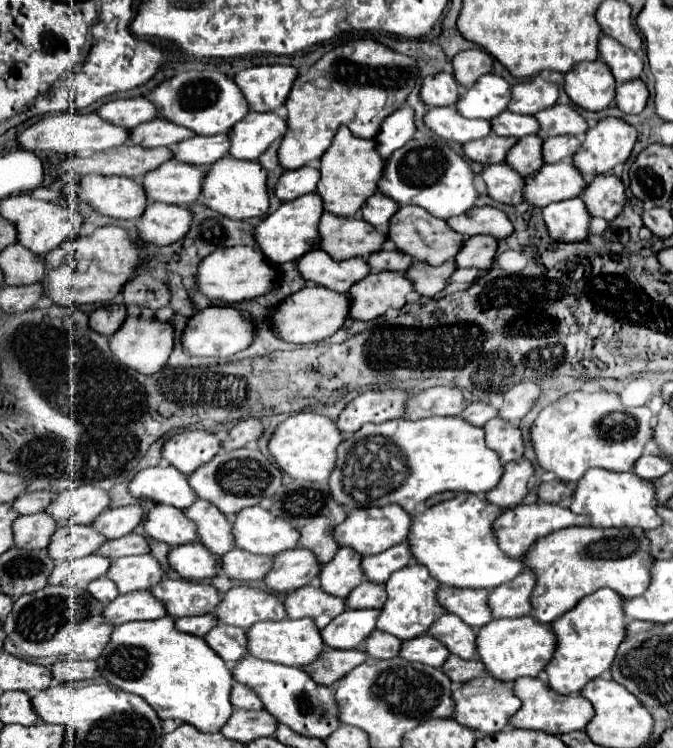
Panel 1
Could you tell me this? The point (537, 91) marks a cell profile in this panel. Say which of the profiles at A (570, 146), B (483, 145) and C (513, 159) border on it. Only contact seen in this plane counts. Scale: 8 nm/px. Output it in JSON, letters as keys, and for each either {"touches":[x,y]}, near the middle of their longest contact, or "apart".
{"A":"apart","B":"apart","C":"apart"}

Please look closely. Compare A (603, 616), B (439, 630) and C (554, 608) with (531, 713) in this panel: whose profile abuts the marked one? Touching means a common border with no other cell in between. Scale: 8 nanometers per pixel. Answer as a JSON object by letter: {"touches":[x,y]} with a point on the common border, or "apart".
{"A":{"touches":[556,691]},"B":"apart","C":"apart"}

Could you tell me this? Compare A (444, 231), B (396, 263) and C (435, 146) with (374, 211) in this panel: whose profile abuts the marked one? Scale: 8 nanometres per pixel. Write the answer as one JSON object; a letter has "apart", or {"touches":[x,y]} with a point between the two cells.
{"A":{"touches":[394,213]},"B":"apart","C":{"touches":[390,196]}}

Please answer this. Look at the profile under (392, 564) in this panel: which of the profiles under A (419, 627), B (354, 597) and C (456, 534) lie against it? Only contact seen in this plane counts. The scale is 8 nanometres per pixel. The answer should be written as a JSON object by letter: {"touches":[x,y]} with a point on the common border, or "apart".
{"A":{"touches":[396,571]},"B":{"touches":[374,581]},"C":{"touches":[408,551]}}

